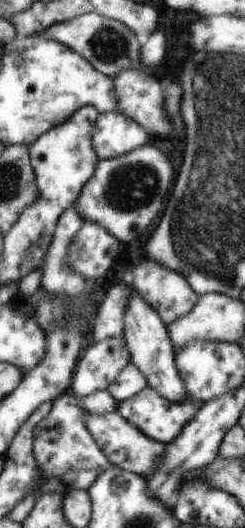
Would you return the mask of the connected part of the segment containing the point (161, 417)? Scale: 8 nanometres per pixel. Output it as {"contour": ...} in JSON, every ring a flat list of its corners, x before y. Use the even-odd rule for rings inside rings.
{"contour":[[146,386,139,394,118,402,116,413,120,414,126,422,130,422,134,428,138,428,142,434,146,434,146,438,152,438,154,442,166,445,182,433,184,426,194,418,194,414,198,414,198,410,202,406,190,396,184,402,168,402,166,398,158,396,158,392,154,388]]}

